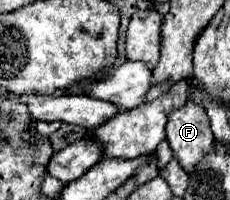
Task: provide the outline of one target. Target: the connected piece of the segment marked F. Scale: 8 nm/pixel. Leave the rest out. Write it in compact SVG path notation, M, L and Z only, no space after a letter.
M192 94L186 106L172 110L166 124L166 140L186 172L192 172L212 152L214 138L206 110L196 110Z

